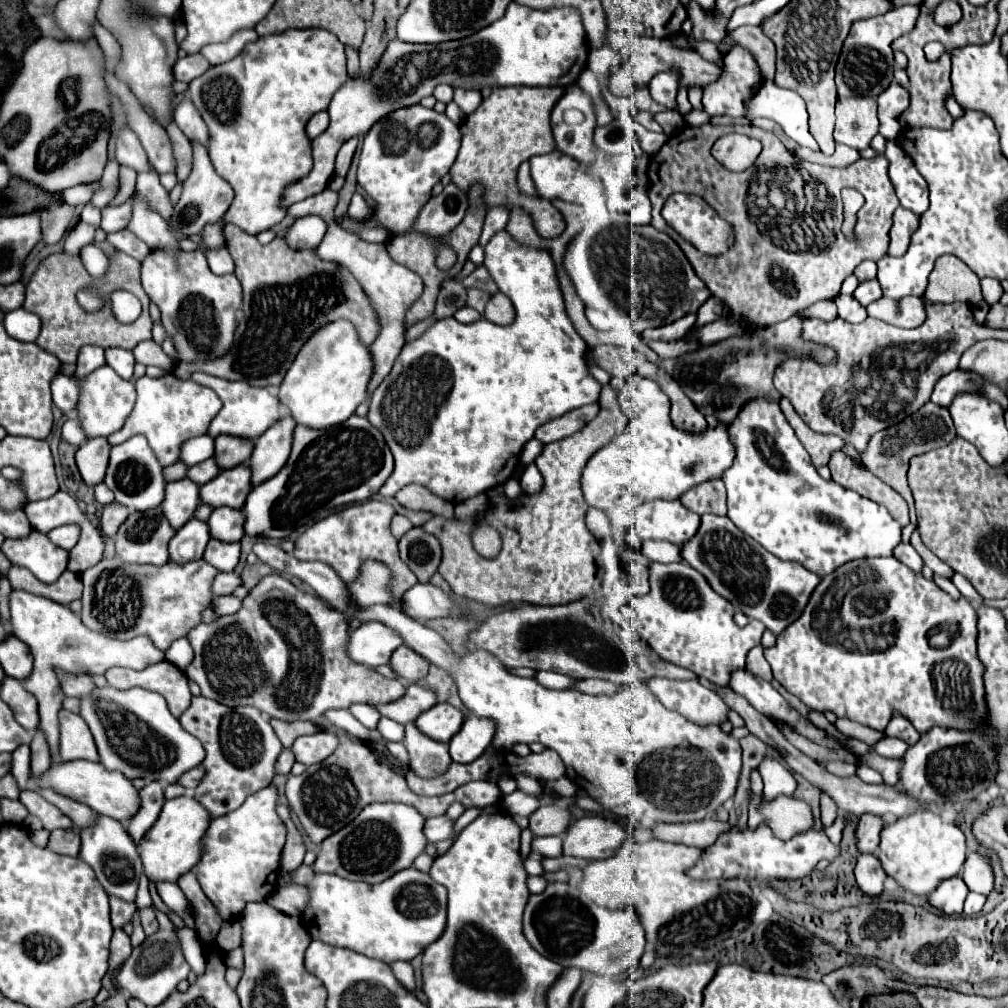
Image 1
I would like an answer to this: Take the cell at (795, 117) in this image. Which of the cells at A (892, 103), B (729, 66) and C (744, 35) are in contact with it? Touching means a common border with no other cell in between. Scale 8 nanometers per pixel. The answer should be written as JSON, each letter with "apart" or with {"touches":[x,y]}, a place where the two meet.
{"A":"apart","B":{"touches":[758,91]},"C":{"touches":[774,61]}}

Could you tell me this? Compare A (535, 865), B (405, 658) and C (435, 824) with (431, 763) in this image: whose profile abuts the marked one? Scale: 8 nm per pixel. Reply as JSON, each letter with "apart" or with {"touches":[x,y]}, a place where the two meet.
{"A":"apart","B":"apart","C":"apart"}

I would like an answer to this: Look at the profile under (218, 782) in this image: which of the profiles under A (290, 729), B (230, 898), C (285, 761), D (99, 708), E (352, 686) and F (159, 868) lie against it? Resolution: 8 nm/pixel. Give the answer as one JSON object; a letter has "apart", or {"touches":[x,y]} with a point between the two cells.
{"A":{"touches":[275,733]},"B":{"touches":[242,803]},"C":{"touches":[276,761]},"D":{"touches":[194,736]},"E":{"touches":[235,707]},"F":{"touches":[201,804]}}

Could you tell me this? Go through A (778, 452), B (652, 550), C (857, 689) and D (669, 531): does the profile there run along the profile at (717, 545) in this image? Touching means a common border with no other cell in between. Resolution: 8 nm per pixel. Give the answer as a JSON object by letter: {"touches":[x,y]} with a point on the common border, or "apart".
{"A":{"touches":[771,552]},"B":{"touches":[681,554]},"C":{"touches":[804,608]},"D":{"touches":[695,534]}}

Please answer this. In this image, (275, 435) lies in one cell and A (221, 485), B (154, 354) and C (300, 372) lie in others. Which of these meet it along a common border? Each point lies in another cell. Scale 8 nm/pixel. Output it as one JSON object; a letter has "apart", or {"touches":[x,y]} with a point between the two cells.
{"A":{"touches":[251,473]},"B":"apart","C":{"touches":[294,418]}}

